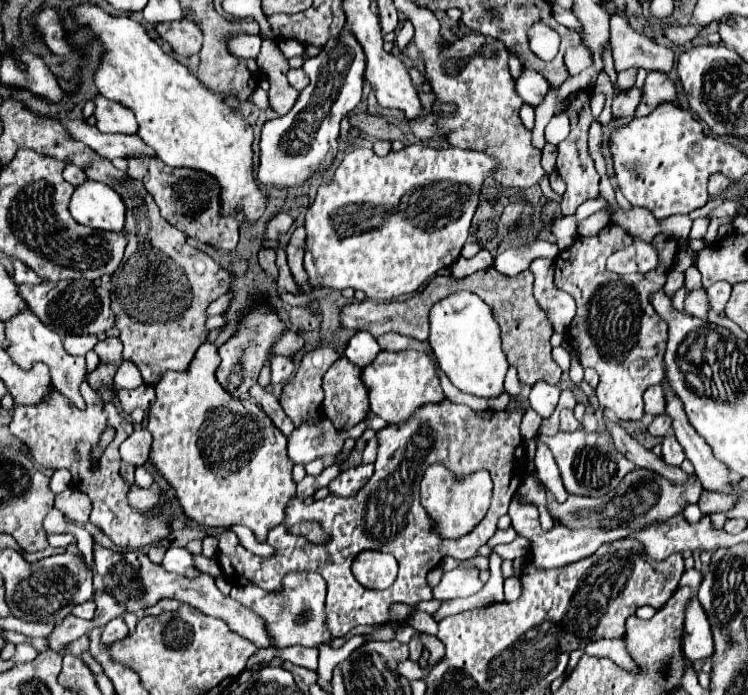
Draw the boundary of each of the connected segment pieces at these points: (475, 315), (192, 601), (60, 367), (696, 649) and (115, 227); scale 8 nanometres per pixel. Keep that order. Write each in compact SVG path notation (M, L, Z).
M456 291L440 299L430 309L430 347L434 349L440 369L462 393L478 397L496 397L504 391L508 361L500 349L500 327L484 301L470 291Z
M94 547L94 561L96 561L96 573L102 577L102 583L106 587L106 591L120 603L126 607L126 611L136 613L138 617L144 615L146 607L156 605L162 597L168 599L178 599L190 607L200 609L204 615L210 617L218 617L222 621L228 623L228 627L232 631L236 631L238 635L246 637L248 641L252 641L256 647L270 647L272 641L266 633L264 621L258 619L256 613L252 613L250 609L238 605L238 601L224 597L218 587L214 585L214 577L210 577L208 573L200 573L194 579L188 579L184 575L176 575L176 573L168 573L162 567L158 567L156 563L152 563L144 553L140 551L112 551L106 547Z
M22 309L16 315L12 315L8 321L4 321L4 335L6 335L6 341L8 341L6 353L12 357L12 361L18 361L18 365L24 365L24 369L28 369L34 361L46 363L48 369L50 369L52 385L64 397L68 397L76 407L84 409L84 399L78 391L82 379L86 379L84 357L68 355L64 345L62 345L62 337L58 333L54 333L52 329L46 329L46 325L42 325L38 321L38 317L34 317L34 313L30 313L30 309Z
M696 595L690 597L684 609L682 645L684 645L684 655L692 662L696 659L708 658L714 653L712 627Z
M84 181L70 199L70 213L80 225L100 231L122 231L124 201L120 195L100 181Z

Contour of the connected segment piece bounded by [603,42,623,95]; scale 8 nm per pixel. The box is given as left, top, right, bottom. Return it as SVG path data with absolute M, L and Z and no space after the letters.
M608 42L608 47L606 47L606 51L604 52L603 55L603 63L604 63L604 70L609 75L610 80L612 82L614 93L618 95L618 93L621 93L623 91L623 89L616 87L616 71L614 68L612 48L610 42Z

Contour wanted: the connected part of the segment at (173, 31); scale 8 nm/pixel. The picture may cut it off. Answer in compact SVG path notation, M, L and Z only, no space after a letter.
M186 19L158 23L156 31L162 37L162 41L166 41L172 47L172 51L180 57L190 57L202 47L203 35L200 29Z

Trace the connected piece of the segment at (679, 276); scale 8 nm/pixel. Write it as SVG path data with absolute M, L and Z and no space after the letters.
M670 271L670 273L668 273L668 281L666 281L666 285L664 285L666 295L672 297L672 295L681 288L683 283L684 275L682 273L678 273L678 271Z

